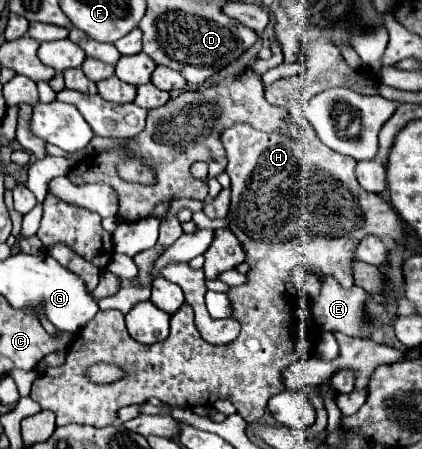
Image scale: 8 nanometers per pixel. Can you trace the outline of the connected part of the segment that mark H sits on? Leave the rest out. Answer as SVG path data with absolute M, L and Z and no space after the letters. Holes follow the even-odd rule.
M285 77L275 81L265 89L265 99L271 105L283 107L289 113L289 119L297 123L303 131L301 139L293 139L291 135L277 135L277 133L263 133L249 125L237 125L231 129L225 129L221 135L221 143L227 151L229 165L227 175L231 177L231 207L229 207L229 227L241 241L247 257L249 257L249 273L247 283L239 285L239 291L243 293L255 293L247 297L239 297L239 323L241 333L239 337L221 347L213 347L211 343L205 343L195 329L193 323L193 307L183 303L179 311L171 317L171 333L165 341L157 345L141 345L137 343L123 321L123 313L113 311L99 311L91 323L87 323L75 337L71 349L67 351L67 361L57 369L47 369L41 373L33 383L33 401L41 405L41 409L49 409L57 415L57 425L93 425L93 427L109 427L117 423L117 411L125 405L133 403L145 403L149 397L157 397L163 403L177 405L177 407L213 407L219 399L229 399L237 413L243 415L247 423L257 423L267 407L267 401L283 391L283 371L301 359L301 355L295 351L295 313L289 299L289 289L295 287L293 281L293 269L303 265L303 269L311 269L311 273L317 273L317 277L327 279L333 277L339 281L341 287L351 289L353 275L351 275L351 261L355 259L357 243L365 235L377 235L377 237L391 237L395 243L403 243L403 227L389 203L385 203L379 195L367 193L361 189L361 185L355 179L355 159L345 157L327 145L323 145L311 123L301 115L295 95L295 85L299 77ZM95 363L111 363L117 365L121 371L125 371L125 377L113 383L97 385L91 383L87 377L87 371Z

